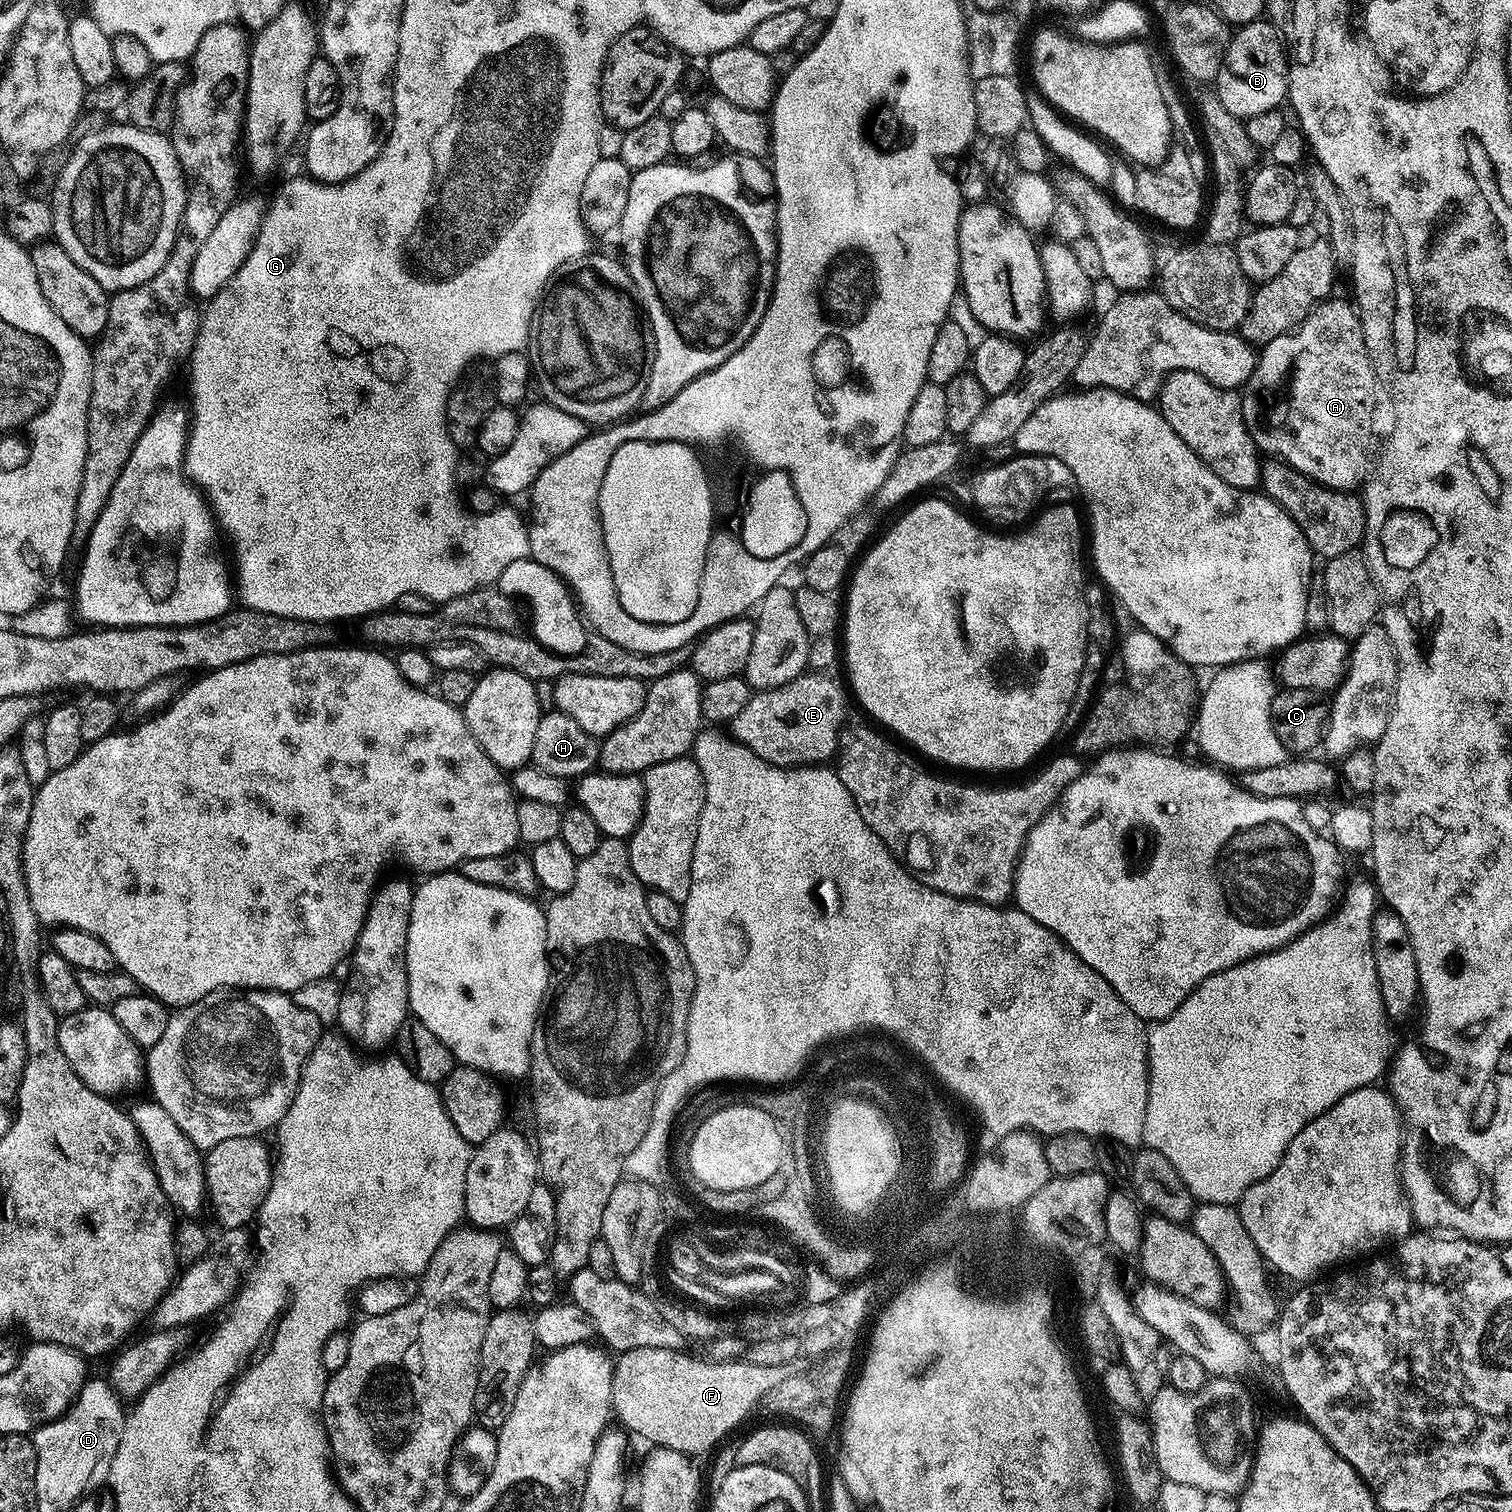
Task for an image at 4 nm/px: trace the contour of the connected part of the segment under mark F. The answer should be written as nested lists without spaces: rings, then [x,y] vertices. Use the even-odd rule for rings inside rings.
[[[632,1349],[619,1353],[615,1357],[612,1365],[612,1411],[615,1419],[620,1419],[625,1424],[623,1427],[627,1429],[633,1437],[641,1436],[644,1440],[649,1440],[649,1445],[657,1448],[669,1448],[670,1450],[678,1450],[679,1452],[687,1454],[689,1457],[696,1458],[699,1452],[708,1452],[720,1439],[723,1438],[727,1432],[732,1432],[756,1407],[759,1406],[760,1400],[767,1401],[772,1395],[772,1391],[790,1376],[789,1365],[778,1366],[760,1366],[752,1364],[747,1358],[733,1358],[730,1360],[723,1360],[721,1362],[711,1362],[706,1360],[694,1360],[687,1356],[687,1351],[674,1349]]]

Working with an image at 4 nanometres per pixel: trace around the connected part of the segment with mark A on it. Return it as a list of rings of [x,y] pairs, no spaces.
[[[1336,299],[1316,305],[1299,326],[1259,349],[1256,368],[1242,389],[1240,401],[1244,425],[1265,457],[1283,461],[1323,487],[1351,493],[1370,476],[1368,455],[1372,452],[1372,415],[1376,412],[1378,381],[1366,350],[1359,311],[1349,301],[1348,305]]]

